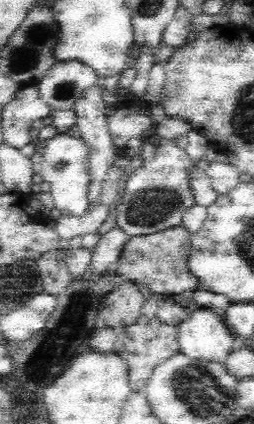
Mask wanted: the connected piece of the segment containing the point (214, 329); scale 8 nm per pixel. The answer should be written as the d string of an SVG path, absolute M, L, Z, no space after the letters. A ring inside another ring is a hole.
M207 309L190 311L190 316L176 326L176 330L180 353L191 359L224 364L225 357L233 350L232 344L235 341L233 339L234 334L224 323L222 314L215 315L213 311L207 311Z

